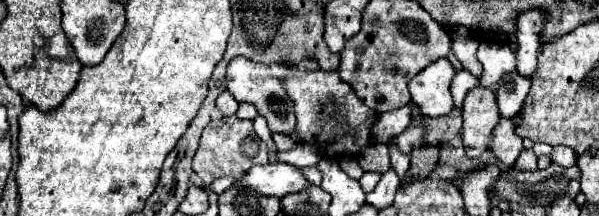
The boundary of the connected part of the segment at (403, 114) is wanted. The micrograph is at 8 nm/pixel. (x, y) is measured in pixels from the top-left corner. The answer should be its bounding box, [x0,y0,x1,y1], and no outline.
[372,107,410,143]

